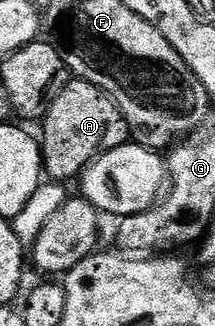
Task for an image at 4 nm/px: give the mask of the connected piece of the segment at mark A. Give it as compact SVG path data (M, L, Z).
M72 78L65 85L65 89L47 110L42 123L43 169L55 181L78 180L93 160L125 145L131 139L131 129L121 109L101 88L84 79Z

